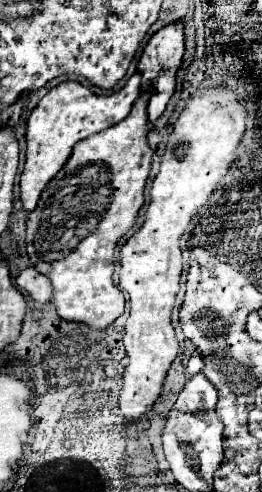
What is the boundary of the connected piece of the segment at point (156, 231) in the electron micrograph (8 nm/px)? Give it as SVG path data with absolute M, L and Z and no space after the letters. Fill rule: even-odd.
M208 81L202 83L202 93L186 103L186 109L174 123L160 171L150 187L150 203L144 221L120 249L120 289L130 297L130 317L122 339L128 365L118 397L118 407L126 421L138 421L144 411L154 405L164 375L178 355L172 307L182 273L180 237L192 223L194 213L200 213L210 201L218 181L236 159L236 147L246 129L244 119L246 111L232 91L214 87Z

